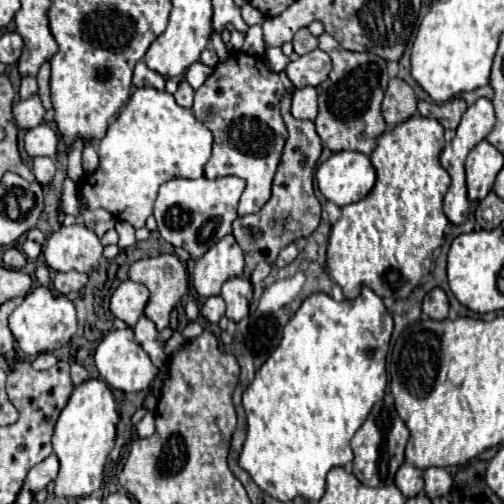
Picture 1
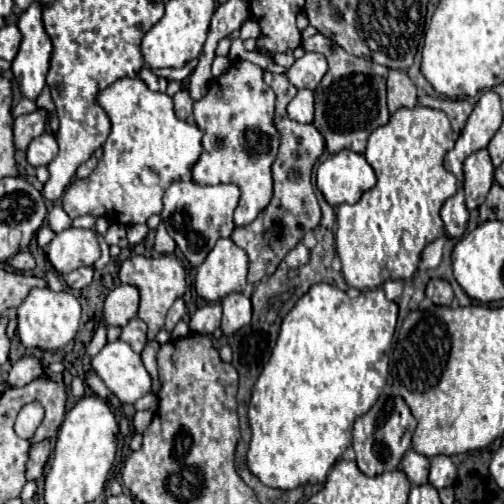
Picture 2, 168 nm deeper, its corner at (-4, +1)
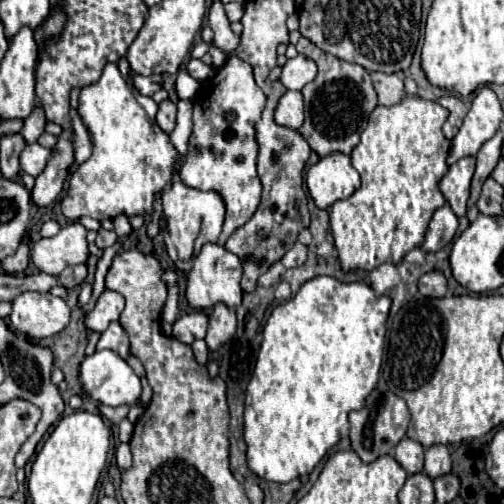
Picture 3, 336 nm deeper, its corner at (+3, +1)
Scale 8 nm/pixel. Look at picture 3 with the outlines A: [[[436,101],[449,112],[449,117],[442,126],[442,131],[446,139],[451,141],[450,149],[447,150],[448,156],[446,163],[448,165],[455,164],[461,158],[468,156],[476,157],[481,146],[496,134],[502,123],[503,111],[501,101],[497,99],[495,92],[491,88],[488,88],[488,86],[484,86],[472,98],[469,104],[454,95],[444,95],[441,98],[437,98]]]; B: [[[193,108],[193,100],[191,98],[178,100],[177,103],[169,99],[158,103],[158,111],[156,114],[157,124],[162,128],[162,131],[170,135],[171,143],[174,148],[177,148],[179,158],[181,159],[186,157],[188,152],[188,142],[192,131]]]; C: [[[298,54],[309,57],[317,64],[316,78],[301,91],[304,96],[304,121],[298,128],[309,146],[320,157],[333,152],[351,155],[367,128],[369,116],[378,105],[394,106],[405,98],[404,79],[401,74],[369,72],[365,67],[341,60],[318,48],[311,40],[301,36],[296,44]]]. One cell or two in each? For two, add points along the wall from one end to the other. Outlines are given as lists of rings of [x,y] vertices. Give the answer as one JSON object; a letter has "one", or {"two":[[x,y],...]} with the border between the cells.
{"A":{"two":[[469,104],[469,109],[451,140]]},"B":{"two":[[176,103],[175,125],[170,135]]},"C":{"two":[[371,73],[370,78],[376,91],[378,104]]}}

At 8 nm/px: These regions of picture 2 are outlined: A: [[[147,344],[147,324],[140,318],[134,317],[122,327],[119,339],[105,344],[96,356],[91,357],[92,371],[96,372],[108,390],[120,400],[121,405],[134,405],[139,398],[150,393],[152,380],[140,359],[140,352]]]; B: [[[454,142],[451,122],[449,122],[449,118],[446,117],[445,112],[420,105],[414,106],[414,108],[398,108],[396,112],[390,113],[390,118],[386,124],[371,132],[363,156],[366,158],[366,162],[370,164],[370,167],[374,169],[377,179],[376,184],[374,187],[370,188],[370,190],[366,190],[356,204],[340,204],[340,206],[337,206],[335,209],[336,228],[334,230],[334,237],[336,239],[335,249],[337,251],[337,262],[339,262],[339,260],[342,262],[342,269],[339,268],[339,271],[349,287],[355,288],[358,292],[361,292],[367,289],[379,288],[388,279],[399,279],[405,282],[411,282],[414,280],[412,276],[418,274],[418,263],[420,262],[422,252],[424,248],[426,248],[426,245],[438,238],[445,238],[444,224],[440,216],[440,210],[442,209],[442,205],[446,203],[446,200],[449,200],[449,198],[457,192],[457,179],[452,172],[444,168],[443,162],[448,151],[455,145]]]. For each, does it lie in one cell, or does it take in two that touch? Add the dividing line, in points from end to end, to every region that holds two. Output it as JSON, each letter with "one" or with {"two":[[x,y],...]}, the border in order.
{"A":{"two":[[118,339],[124,341],[139,354]]},"B":"one"}

